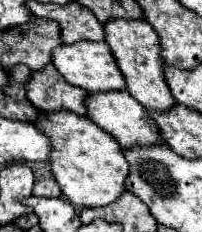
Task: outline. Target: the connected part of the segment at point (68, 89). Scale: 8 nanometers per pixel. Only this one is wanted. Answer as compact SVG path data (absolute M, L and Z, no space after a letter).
M52 63L32 73L30 81L26 83L26 97L36 109L42 111L68 109L76 115L86 117L86 107L84 107L86 91L66 83Z

